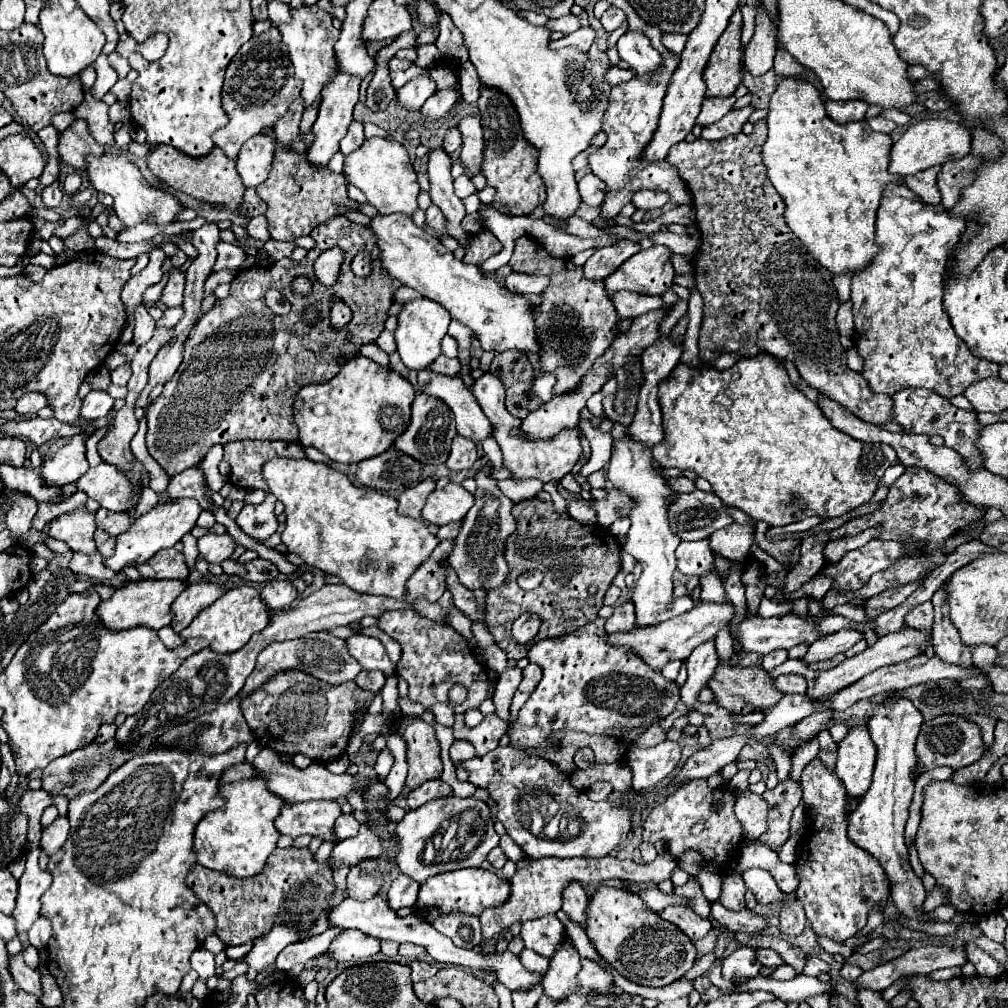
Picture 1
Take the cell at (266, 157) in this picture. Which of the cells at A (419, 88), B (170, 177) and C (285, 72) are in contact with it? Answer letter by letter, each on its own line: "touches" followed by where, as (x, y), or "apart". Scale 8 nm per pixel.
A: apart
B: touches (239, 175)
C: touches (244, 142)

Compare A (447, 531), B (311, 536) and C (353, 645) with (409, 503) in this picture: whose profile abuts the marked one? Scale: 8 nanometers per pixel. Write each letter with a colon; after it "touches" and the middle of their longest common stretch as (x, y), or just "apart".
A: apart
B: touches (404, 514)
C: apart

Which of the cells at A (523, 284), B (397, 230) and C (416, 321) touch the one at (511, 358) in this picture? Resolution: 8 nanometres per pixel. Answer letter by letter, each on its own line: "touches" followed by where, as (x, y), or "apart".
A: apart
B: touches (511, 350)
C: apart

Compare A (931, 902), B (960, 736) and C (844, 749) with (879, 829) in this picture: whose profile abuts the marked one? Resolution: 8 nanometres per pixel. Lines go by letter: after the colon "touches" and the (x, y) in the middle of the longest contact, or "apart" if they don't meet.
A: touches (921, 905)
B: touches (916, 741)
C: touches (875, 759)

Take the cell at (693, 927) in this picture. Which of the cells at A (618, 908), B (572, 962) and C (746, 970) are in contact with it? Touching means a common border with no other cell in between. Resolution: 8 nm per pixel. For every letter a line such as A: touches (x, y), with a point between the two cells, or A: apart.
A: touches (676, 926)
B: apart
C: apart

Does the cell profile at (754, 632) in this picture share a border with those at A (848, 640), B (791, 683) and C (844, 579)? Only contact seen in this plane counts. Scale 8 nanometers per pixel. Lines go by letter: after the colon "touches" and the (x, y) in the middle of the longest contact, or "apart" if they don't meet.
A: touches (817, 639)
B: apart
C: apart

